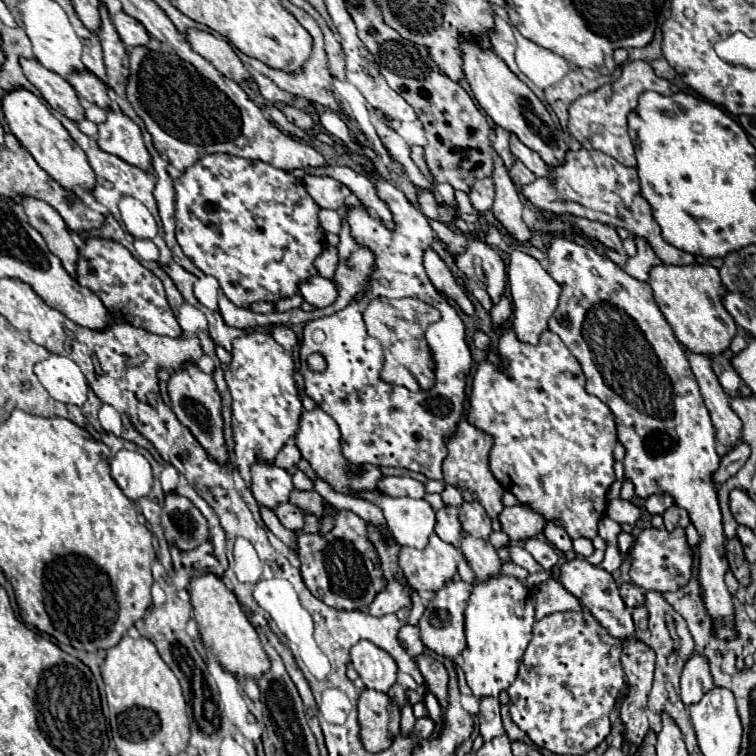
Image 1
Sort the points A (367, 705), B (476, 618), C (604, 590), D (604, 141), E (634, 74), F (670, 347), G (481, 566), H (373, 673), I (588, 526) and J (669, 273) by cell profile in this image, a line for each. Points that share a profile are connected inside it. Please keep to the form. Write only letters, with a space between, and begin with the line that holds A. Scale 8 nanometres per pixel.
A
B
C
D E
F
G
H
I
J

